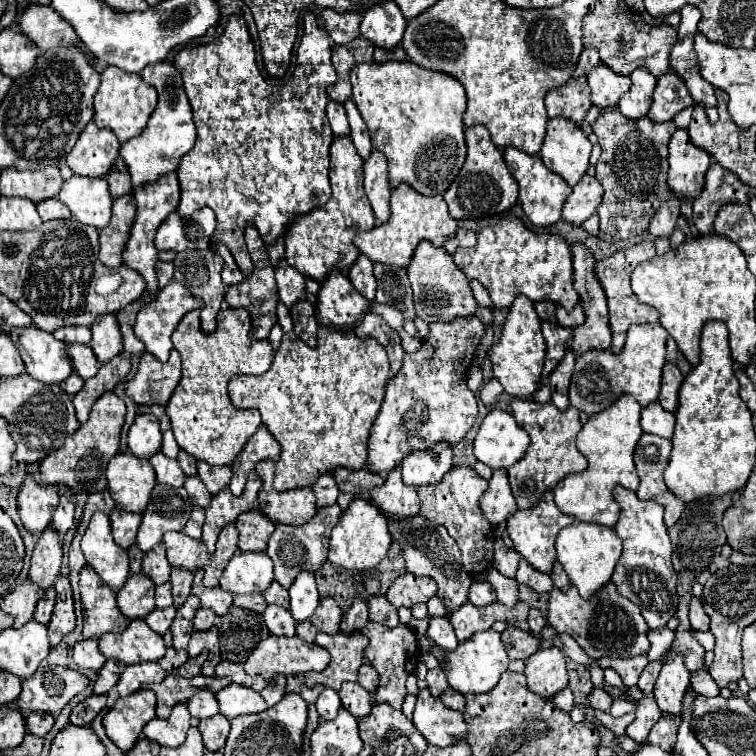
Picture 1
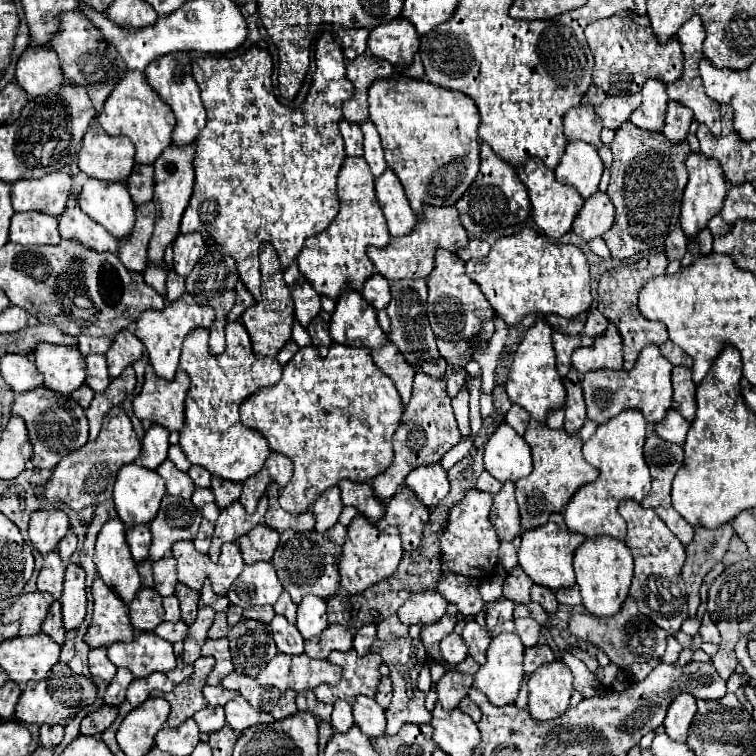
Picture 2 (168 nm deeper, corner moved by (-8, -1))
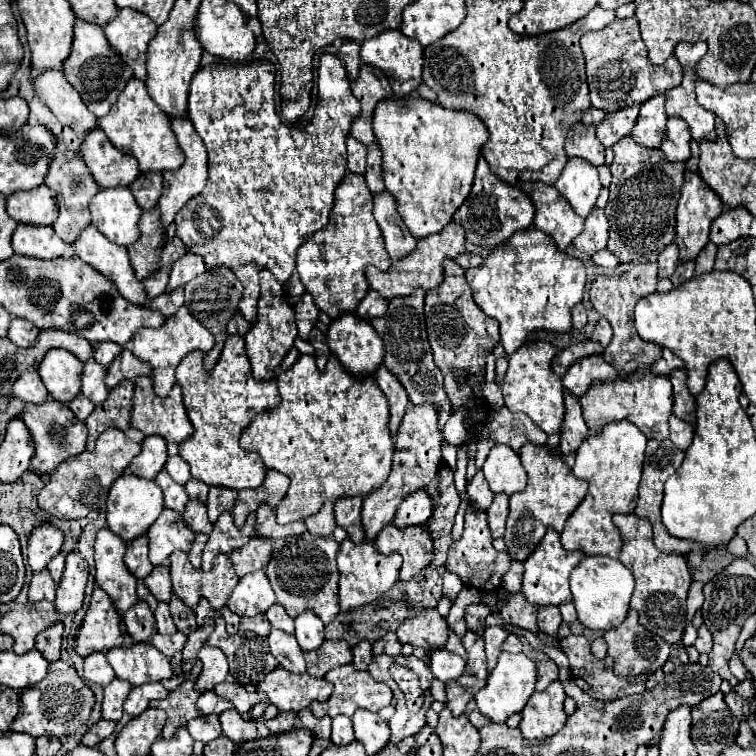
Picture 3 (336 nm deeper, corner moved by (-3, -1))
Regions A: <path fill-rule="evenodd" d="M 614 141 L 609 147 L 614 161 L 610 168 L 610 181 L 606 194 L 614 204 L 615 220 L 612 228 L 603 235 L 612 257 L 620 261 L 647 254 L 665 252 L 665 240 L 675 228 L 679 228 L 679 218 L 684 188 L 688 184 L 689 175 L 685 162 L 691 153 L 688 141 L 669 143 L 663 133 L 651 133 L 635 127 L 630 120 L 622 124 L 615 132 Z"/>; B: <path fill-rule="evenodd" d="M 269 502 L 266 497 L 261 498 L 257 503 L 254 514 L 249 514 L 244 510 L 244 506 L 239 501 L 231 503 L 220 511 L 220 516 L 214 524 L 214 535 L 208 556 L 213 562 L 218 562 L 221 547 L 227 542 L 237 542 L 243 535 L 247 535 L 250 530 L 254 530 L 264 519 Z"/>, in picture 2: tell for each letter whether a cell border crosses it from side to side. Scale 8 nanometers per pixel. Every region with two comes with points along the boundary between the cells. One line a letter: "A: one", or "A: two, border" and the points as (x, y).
A: one
B: one

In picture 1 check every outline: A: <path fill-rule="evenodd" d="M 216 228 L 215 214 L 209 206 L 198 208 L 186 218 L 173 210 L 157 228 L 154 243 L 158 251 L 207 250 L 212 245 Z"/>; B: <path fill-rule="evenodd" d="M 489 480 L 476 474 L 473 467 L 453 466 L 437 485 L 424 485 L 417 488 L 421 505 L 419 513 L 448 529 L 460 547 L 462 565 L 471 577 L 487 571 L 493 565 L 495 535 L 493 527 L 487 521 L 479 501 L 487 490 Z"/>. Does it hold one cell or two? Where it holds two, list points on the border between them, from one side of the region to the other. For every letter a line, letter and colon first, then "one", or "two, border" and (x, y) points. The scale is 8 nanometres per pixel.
A: one
B: one

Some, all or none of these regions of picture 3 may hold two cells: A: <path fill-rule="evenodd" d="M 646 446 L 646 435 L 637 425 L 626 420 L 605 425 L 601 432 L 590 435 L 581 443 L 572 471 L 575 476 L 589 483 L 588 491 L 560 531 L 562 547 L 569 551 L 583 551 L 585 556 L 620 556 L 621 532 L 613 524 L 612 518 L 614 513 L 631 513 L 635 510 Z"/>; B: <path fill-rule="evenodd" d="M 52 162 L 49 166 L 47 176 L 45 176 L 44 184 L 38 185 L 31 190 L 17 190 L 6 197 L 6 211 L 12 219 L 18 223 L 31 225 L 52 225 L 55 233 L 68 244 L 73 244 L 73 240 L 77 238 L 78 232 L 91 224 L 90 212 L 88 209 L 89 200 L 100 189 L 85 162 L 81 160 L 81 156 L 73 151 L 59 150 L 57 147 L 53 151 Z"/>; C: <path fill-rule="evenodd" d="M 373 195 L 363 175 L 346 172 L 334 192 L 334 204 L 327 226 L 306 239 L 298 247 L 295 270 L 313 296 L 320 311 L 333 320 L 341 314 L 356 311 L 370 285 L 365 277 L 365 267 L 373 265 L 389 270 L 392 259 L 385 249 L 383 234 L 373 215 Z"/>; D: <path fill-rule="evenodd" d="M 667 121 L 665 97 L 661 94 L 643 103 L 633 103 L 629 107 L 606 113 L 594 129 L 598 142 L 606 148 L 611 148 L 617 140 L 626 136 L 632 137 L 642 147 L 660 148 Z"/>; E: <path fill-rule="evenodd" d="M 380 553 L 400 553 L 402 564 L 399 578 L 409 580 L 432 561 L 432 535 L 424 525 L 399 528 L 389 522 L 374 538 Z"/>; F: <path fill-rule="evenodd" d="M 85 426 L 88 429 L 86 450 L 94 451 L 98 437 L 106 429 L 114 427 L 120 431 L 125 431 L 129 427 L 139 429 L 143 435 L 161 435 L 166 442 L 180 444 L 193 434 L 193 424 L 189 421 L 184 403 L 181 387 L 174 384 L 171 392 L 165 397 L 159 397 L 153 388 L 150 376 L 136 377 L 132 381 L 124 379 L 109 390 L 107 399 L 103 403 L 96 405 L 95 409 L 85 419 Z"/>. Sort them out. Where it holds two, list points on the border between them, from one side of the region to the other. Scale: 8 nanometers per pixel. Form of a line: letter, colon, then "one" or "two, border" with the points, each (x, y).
A: one
B: two, border (44, 184), (54, 193), (57, 216), (52, 224)
C: one
D: two, border (640, 104), (639, 112), (634, 120), (630, 135)
E: one
F: two, border (133, 381), (132, 404), (129, 411), (130, 426)

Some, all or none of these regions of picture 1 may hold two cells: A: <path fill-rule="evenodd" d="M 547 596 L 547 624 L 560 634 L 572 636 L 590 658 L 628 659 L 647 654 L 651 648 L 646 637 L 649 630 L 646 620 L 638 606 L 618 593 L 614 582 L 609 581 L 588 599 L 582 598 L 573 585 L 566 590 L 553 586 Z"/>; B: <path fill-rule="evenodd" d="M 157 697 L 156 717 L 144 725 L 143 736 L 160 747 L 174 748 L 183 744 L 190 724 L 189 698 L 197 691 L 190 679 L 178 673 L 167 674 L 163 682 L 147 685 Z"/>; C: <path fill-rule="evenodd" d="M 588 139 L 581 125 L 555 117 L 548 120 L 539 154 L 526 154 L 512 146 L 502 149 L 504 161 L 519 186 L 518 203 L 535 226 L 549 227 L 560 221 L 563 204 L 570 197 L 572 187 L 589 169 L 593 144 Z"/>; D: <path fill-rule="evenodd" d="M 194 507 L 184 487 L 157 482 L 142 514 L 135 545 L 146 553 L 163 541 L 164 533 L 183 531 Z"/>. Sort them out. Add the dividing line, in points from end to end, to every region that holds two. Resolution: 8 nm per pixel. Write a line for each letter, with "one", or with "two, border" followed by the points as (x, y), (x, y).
A: one
B: two, border (186, 703), (178, 701), (172, 707), (168, 716), (156, 717)
C: two, border (539, 154), (541, 161), (571, 187)
D: one

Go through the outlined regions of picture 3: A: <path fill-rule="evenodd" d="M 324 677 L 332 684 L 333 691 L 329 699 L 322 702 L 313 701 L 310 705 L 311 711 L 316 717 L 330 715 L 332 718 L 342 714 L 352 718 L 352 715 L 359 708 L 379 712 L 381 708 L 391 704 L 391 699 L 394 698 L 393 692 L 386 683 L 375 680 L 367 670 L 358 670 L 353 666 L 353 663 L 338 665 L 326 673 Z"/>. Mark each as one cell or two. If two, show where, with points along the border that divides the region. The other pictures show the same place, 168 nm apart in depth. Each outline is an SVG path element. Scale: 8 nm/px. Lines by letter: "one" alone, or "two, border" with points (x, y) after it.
A: one

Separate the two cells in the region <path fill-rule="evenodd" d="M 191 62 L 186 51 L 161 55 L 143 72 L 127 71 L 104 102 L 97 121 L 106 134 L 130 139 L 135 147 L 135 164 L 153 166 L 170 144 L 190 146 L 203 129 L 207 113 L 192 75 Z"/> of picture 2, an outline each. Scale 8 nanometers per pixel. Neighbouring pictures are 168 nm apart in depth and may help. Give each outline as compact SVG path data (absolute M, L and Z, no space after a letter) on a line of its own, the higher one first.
M175 51L167 55L161 55L144 70L146 80L149 86L158 93L160 99L174 114L175 128L171 144L175 146L190 146L197 139L198 133L203 129L206 123L207 113L201 100L200 88L192 75L191 58L189 52Z
M138 70L127 71L125 77L114 87L104 102L97 121L106 134L130 139L135 147L135 164L138 165L153 166L159 155L170 146L175 128L175 118L170 107L149 86L144 72Z

